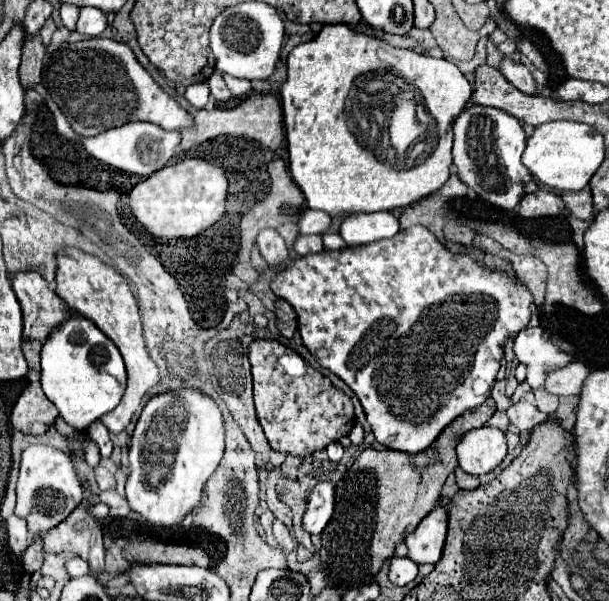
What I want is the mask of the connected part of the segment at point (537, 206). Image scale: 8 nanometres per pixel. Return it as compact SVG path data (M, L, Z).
M537 189L535 193L525 195L519 203L519 215L525 219L555 217L555 215L563 213L563 209L565 209L565 205L563 205L561 197L553 191L545 191L545 189Z

